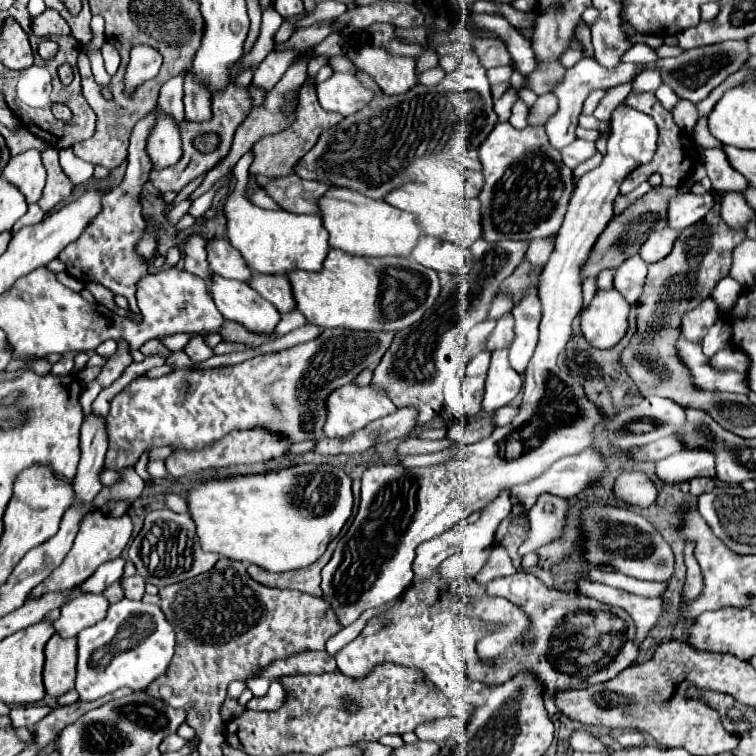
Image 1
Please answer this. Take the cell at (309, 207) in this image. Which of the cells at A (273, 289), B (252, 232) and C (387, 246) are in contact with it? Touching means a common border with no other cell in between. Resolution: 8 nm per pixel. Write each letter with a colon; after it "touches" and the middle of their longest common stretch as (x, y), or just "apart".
A: apart
B: touches (299, 213)
C: touches (320, 200)

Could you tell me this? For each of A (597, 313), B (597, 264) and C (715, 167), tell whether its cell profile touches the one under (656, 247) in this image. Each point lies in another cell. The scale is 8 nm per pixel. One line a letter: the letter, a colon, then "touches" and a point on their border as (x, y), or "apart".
A: apart
B: touches (648, 237)
C: apart

